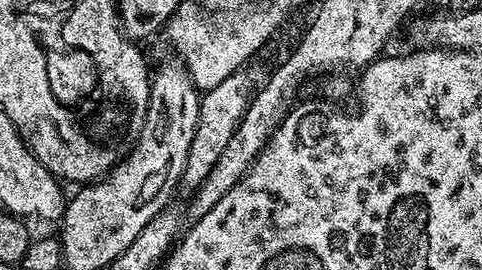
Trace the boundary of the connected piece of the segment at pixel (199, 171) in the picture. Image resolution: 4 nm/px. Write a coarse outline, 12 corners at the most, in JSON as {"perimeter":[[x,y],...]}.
{"perimeter":[[235,71],[201,94],[179,184],[198,190],[261,82]]}

